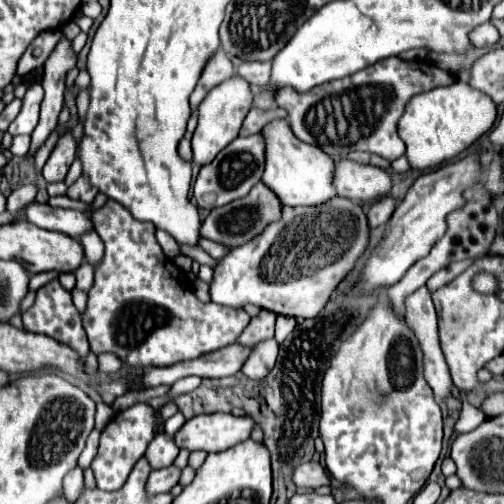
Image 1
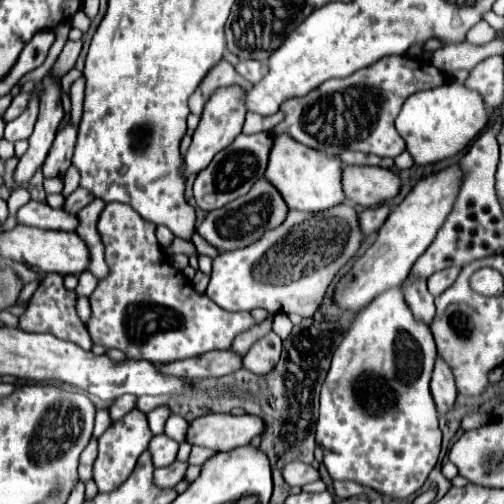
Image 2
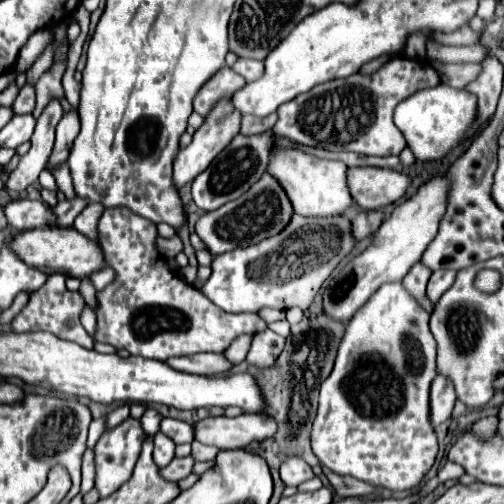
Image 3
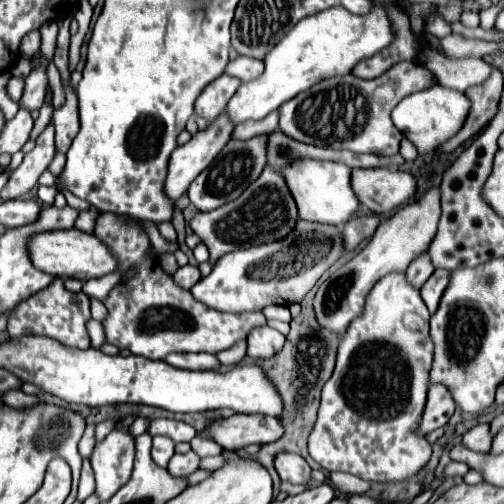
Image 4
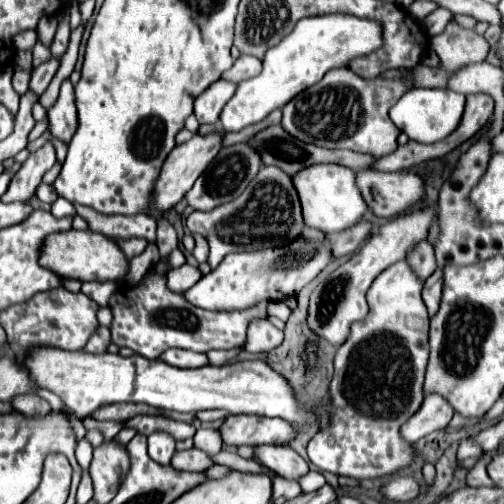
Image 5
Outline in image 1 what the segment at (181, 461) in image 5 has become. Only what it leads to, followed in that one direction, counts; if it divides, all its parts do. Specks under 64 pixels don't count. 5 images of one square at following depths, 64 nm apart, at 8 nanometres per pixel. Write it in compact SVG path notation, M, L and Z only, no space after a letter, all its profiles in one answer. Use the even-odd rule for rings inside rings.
M176 466L152 470L150 476L148 476L148 480L146 480L146 492L148 494L170 492L170 488L178 482L178 478L180 478L180 470Z

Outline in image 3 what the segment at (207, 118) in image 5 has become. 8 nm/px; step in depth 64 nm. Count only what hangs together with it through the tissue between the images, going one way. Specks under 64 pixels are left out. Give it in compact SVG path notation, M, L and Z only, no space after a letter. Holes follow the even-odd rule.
M230 66L222 68L222 70L216 72L216 76L212 76L212 80L208 80L208 82L200 88L200 92L194 96L194 102L192 102L194 112L198 112L200 116L206 116L206 114L210 112L210 108L212 108L214 102L218 102L218 100L224 98L224 96L232 96L236 90L244 88L244 84L246 84L246 80L244 80L240 74L232 72Z

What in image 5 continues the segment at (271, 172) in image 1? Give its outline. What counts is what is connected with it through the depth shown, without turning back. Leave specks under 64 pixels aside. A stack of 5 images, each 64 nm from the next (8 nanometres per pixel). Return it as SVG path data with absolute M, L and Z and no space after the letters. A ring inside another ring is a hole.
M314 164L304 168L304 172L298 172L296 176L292 176L292 182L296 184L296 192L300 196L304 222L328 234L342 232L344 228L350 228L356 222L360 222L368 206L360 190L356 188L354 180L356 180L356 172L340 164Z

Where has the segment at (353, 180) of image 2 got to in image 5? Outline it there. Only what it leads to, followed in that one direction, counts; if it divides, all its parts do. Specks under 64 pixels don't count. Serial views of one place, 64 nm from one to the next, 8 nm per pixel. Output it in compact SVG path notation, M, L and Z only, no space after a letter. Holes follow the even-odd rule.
M368 168L356 174L356 186L368 208L382 218L406 212L424 196L424 182L414 172L376 172Z

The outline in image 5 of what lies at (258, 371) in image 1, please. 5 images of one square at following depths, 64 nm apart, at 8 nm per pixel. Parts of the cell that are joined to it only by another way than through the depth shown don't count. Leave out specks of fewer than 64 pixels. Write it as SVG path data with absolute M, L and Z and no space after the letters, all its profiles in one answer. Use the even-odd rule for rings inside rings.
M268 318L254 320L248 326L248 338L246 338L244 350L252 352L252 354L266 354L266 352L278 348L282 344L282 340L284 340L284 332L278 330L276 326L272 326L268 322Z

